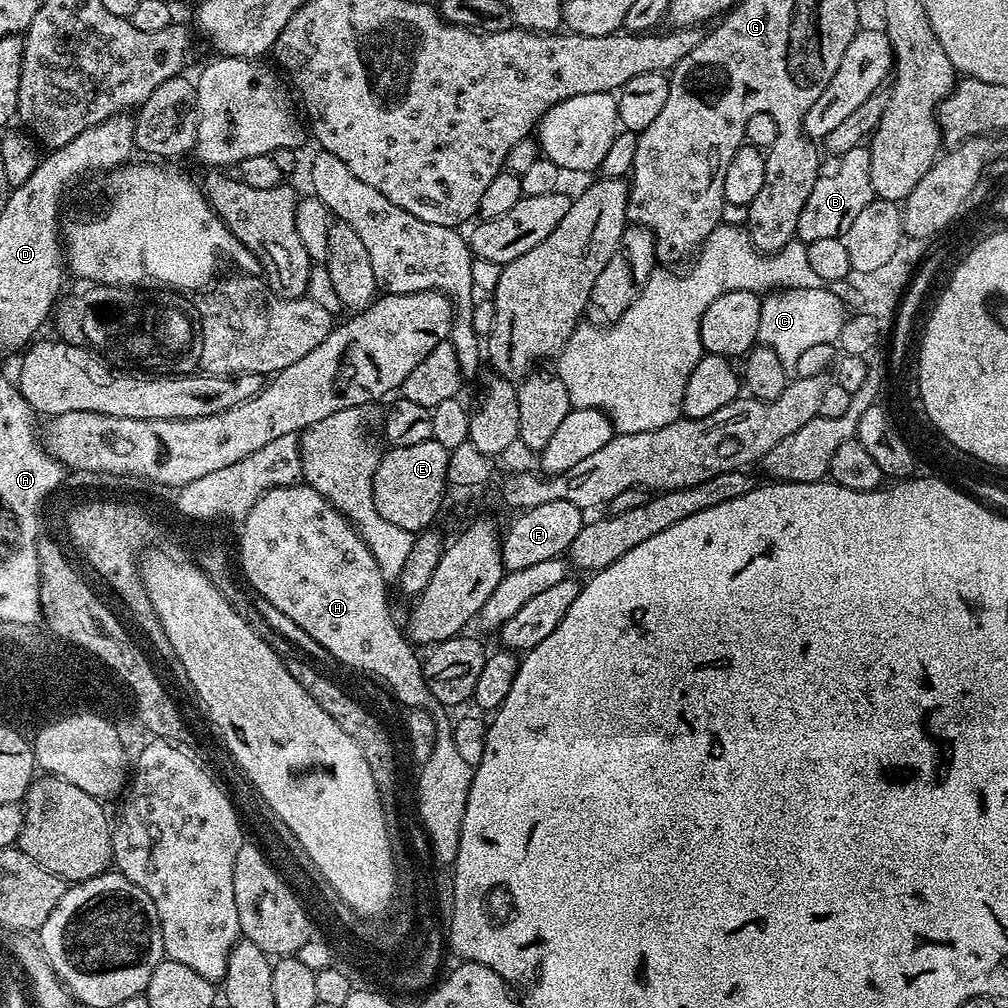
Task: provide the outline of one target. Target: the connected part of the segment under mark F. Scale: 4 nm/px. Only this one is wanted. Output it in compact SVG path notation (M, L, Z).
M559 500L558 502L542 502L542 506L525 508L520 516L502 532L500 553L505 569L509 572L522 570L526 566L534 566L538 562L546 562L546 558L563 557L568 551L570 542L578 538L578 530L586 523L585 513L574 502Z

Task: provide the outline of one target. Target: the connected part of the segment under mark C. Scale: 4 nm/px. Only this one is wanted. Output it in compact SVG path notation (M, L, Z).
M827 286L810 290L786 288L773 290L761 299L762 322L758 322L758 341L763 347L774 350L782 358L782 366L795 369L798 357L818 342L832 344L839 341L846 319L846 306Z

